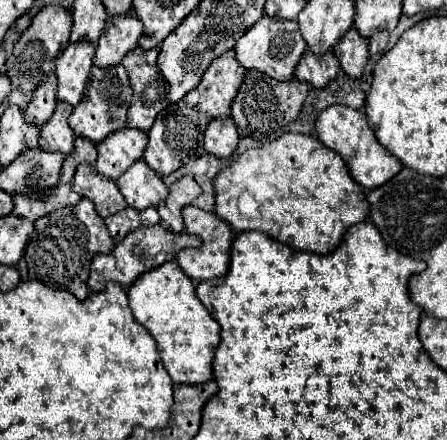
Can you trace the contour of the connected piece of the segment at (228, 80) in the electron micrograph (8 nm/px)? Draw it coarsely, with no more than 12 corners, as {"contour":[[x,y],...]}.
{"contour":[[224,53],[148,131],[160,177],[204,155],[212,119],[230,117],[244,69]]}

